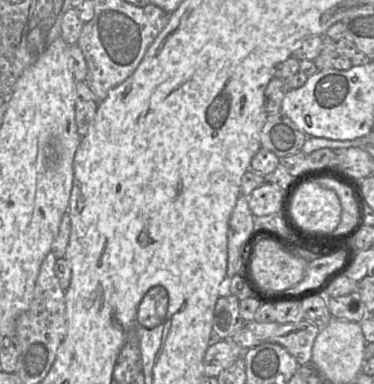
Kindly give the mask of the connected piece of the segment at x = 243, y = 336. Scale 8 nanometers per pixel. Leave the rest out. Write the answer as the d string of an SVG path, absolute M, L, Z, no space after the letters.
M308 321L282 324L277 322L246 322L232 337L244 351L264 343L284 347L298 365L311 365L312 349L320 328Z

